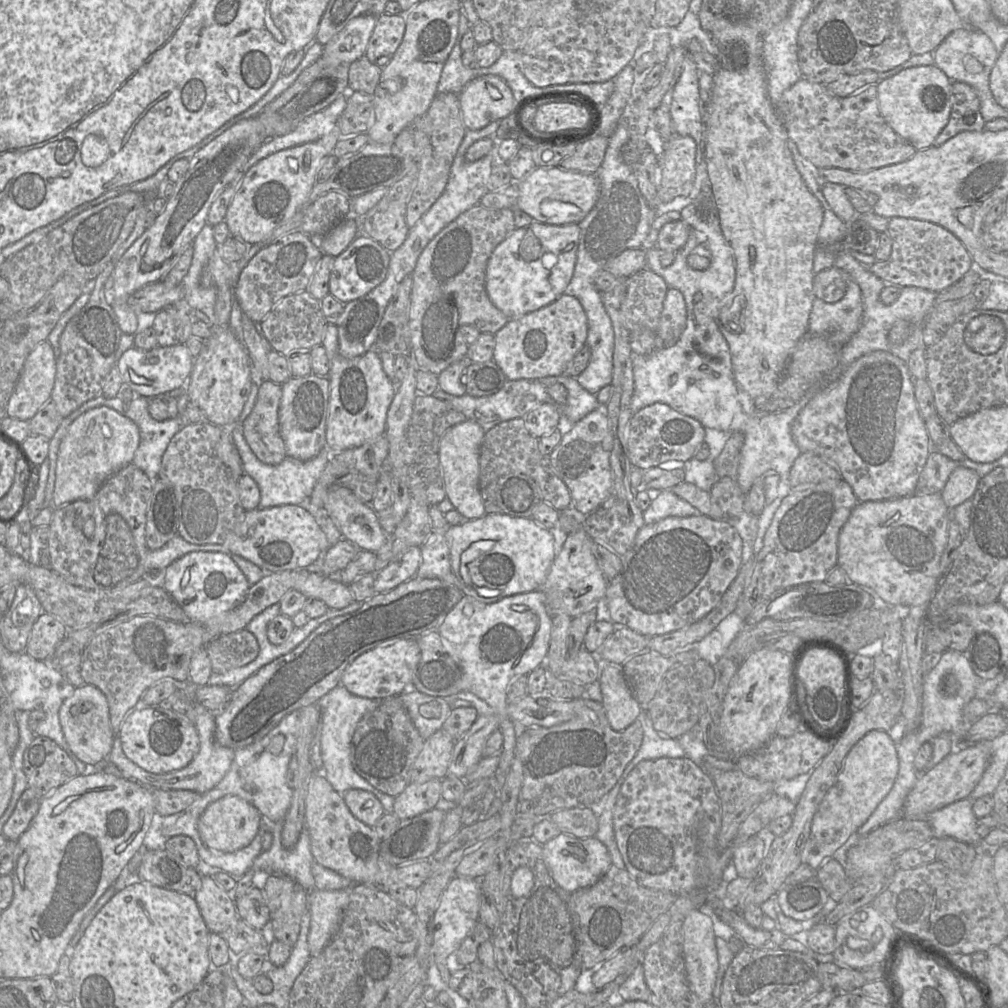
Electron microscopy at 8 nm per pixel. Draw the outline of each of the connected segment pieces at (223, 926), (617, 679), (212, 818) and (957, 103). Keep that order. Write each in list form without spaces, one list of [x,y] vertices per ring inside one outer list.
[[[202,877],[202,886],[194,899],[211,933],[221,934],[239,919],[236,902],[212,877]]]
[[[600,660],[598,682],[602,691],[602,705],[610,726],[615,731],[623,731],[638,719],[642,708],[632,694],[623,675],[621,665]]]
[[[224,796],[207,806],[198,820],[198,831],[208,847],[234,852],[251,843],[260,829],[261,820],[260,812],[249,802],[237,796]]]
[[[952,82],[952,109],[947,125],[933,142],[940,146],[957,134],[965,131],[985,130],[981,103],[976,91],[967,83]]]

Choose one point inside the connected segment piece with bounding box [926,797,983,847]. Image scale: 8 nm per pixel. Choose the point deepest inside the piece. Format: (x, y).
(957, 820)

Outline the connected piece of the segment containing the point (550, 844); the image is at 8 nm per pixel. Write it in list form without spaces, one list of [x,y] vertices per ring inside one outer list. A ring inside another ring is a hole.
[[[561,833],[543,844],[543,855],[553,880],[569,893],[593,886],[613,865],[607,847],[595,837],[583,839]]]

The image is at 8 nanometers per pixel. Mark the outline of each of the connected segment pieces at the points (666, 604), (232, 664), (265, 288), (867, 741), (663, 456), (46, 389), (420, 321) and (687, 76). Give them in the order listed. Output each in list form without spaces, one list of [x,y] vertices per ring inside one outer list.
[[[704,515],[667,517],[645,524],[631,549],[621,556],[620,572],[608,583],[605,599],[615,626],[625,626],[652,637],[666,634],[700,620],[710,613],[737,577],[742,565],[743,540],[725,520]]]
[[[248,630],[223,634],[206,646],[213,672],[224,673],[252,662],[259,653],[256,637]]]
[[[291,231],[272,241],[259,250],[240,272],[234,296],[242,312],[253,322],[260,323],[282,298],[306,291],[322,257],[322,251],[302,231]]]
[[[873,730],[861,738],[844,760],[836,783],[830,788],[814,816],[810,837],[802,851],[802,862],[818,870],[869,819],[891,791],[899,770],[896,743],[884,730]]]
[[[654,403],[636,412],[629,421],[627,456],[640,469],[656,468],[661,463],[690,460],[704,444],[705,427],[696,419],[684,415],[665,403]]]
[[[48,341],[37,344],[27,356],[14,391],[8,401],[7,416],[29,421],[38,410],[51,401],[51,392],[56,376],[56,361],[54,350]]]
[[[478,204],[460,214],[424,248],[411,274],[408,321],[410,358],[420,370],[439,375],[451,364],[466,359],[469,345],[461,334],[463,325],[472,325],[481,333],[495,334],[507,324],[509,318],[491,302],[486,292],[486,267],[495,248],[515,229],[513,209],[486,208]]]
[[[688,53],[683,62],[683,68],[681,75],[672,90],[672,102],[670,106],[670,116],[673,124],[674,132],[681,136],[689,136],[694,139],[696,146],[703,148],[703,159],[704,159],[704,125],[703,125],[703,113],[702,113],[703,102],[700,96],[699,89],[699,69],[692,59],[692,54]]]

